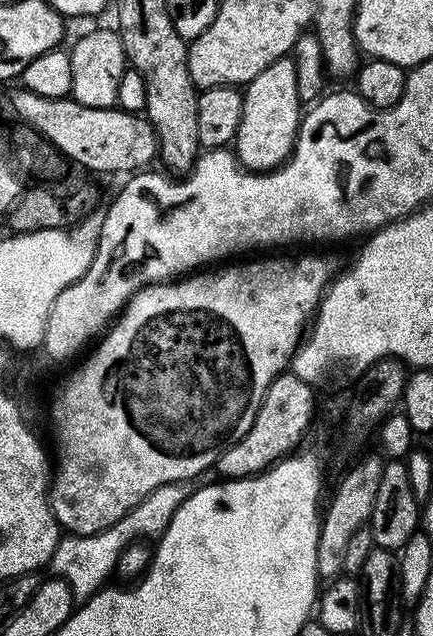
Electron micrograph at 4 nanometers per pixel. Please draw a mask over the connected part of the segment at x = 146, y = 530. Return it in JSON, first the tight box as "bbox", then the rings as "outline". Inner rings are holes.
{"bbox":[50,481,198,600],"outline":[[[195,481],[191,482],[171,482],[170,484],[162,484],[162,488],[154,488],[154,492],[150,492],[150,496],[146,496],[133,510],[122,520],[118,520],[110,528],[106,528],[97,534],[73,534],[71,536],[61,537],[56,550],[52,553],[50,570],[55,577],[66,580],[66,584],[70,584],[70,592],[73,599],[87,600],[96,594],[107,582],[109,577],[113,577],[116,565],[118,564],[118,556],[122,556],[122,552],[126,547],[133,545],[137,540],[148,540],[144,538],[159,539],[164,529],[170,524],[170,520],[174,520],[174,512],[178,512],[178,508],[187,500],[187,498],[198,489]]]}

